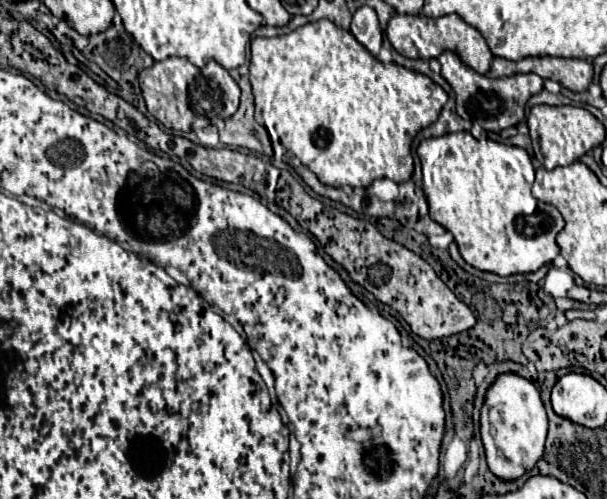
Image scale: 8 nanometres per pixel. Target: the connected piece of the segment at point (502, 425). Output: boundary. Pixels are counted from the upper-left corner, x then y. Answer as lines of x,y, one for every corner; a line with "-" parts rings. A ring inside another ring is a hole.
513,372
499,374
497,380
485,392
479,422
487,464
495,476
503,480
515,480
521,474
529,472
535,462
543,456
547,436
547,414
539,390
527,378

